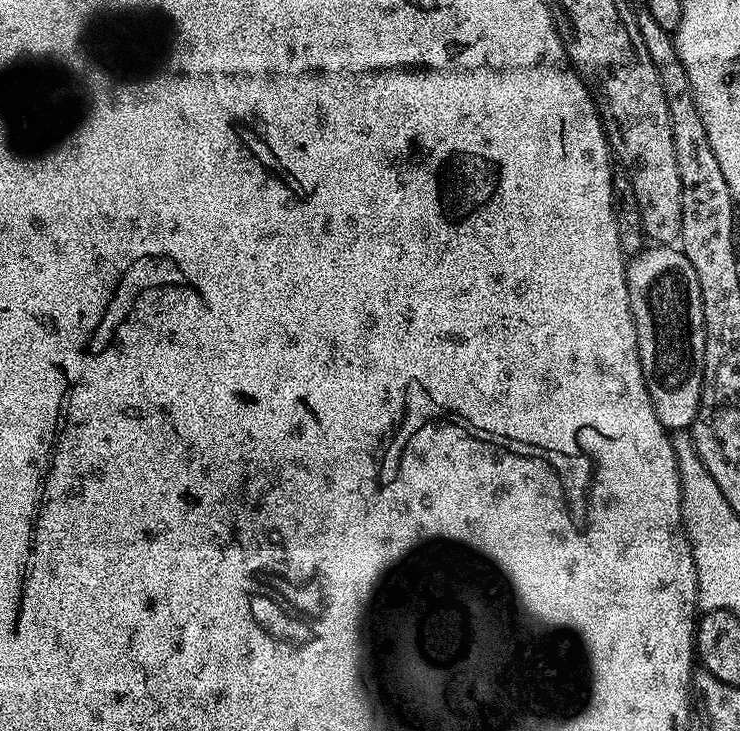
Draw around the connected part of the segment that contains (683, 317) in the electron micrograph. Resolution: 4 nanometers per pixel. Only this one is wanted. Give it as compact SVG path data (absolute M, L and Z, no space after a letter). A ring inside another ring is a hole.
M648 246L645 252L640 252L636 257L627 261L628 266L628 293L630 294L630 310L636 323L636 333L638 334L638 352L642 362L642 370L646 378L648 393L652 399L654 410L658 418L663 422L664 427L669 430L691 429L694 418L698 414L700 405L700 391L704 381L704 303L702 302L702 290L698 284L698 274L694 274L694 266L684 256L683 251L676 246Z

